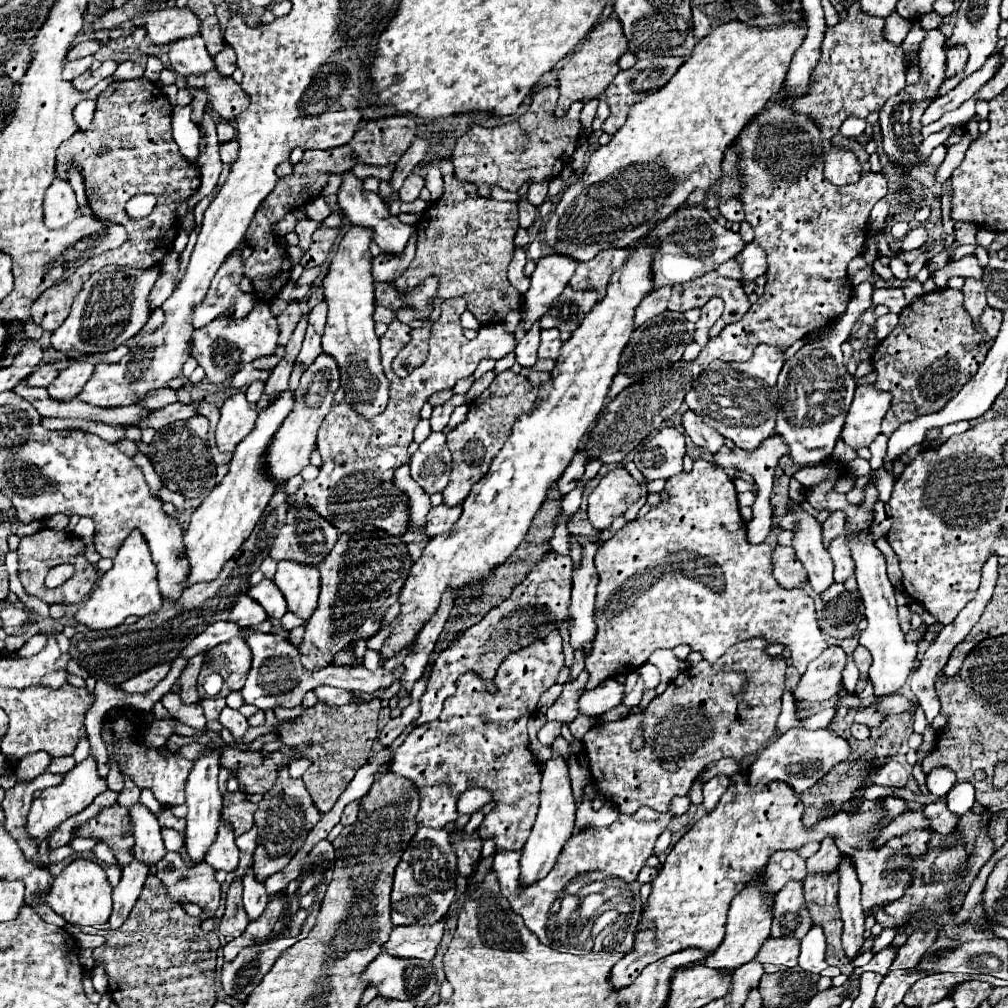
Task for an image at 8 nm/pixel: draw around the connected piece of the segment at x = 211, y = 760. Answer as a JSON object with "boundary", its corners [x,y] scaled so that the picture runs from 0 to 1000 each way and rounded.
{"boundary":[[[205,743],[201,749],[197,749],[191,755],[191,763],[186,771],[186,779],[184,779],[184,787],[186,787],[186,822],[184,822],[184,840],[186,846],[189,850],[191,856],[201,854],[201,848],[205,846],[207,838],[213,832],[215,820],[217,820],[217,809],[219,809],[219,789],[215,785],[215,767],[217,767],[217,745],[215,743]]]}

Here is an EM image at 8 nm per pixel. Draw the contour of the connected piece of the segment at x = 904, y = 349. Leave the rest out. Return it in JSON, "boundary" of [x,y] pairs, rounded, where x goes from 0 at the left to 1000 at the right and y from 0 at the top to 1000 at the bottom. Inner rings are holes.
{"boundary":[[[932,287],[910,295],[894,309],[892,322],[868,344],[864,354],[870,370],[868,386],[886,392],[874,430],[884,432],[894,420],[932,408],[971,366],[977,352],[977,334],[955,307],[953,289]]]}

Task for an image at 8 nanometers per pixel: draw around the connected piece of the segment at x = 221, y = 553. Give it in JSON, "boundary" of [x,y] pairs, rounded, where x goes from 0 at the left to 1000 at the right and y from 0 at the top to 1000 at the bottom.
{"boundary":[[[283,386],[257,410],[255,422],[249,428],[249,432],[233,443],[231,455],[227,457],[227,467],[221,473],[221,477],[191,507],[189,519],[182,531],[182,541],[189,559],[188,580],[195,576],[209,576],[215,572],[221,559],[227,557],[233,551],[233,547],[241,541],[241,537],[249,531],[261,505],[271,493],[275,477],[269,475],[269,471],[265,469],[265,445],[271,438],[273,428],[279,424],[281,416],[291,406],[291,396],[293,388]]]}

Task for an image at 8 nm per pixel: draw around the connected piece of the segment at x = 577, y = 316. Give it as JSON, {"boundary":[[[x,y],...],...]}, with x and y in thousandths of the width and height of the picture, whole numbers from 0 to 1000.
{"boundary":[[[561,285],[561,289],[553,295],[547,307],[537,314],[537,326],[555,326],[555,328],[570,328],[578,314],[592,301],[592,293],[586,289],[570,289]]]}

